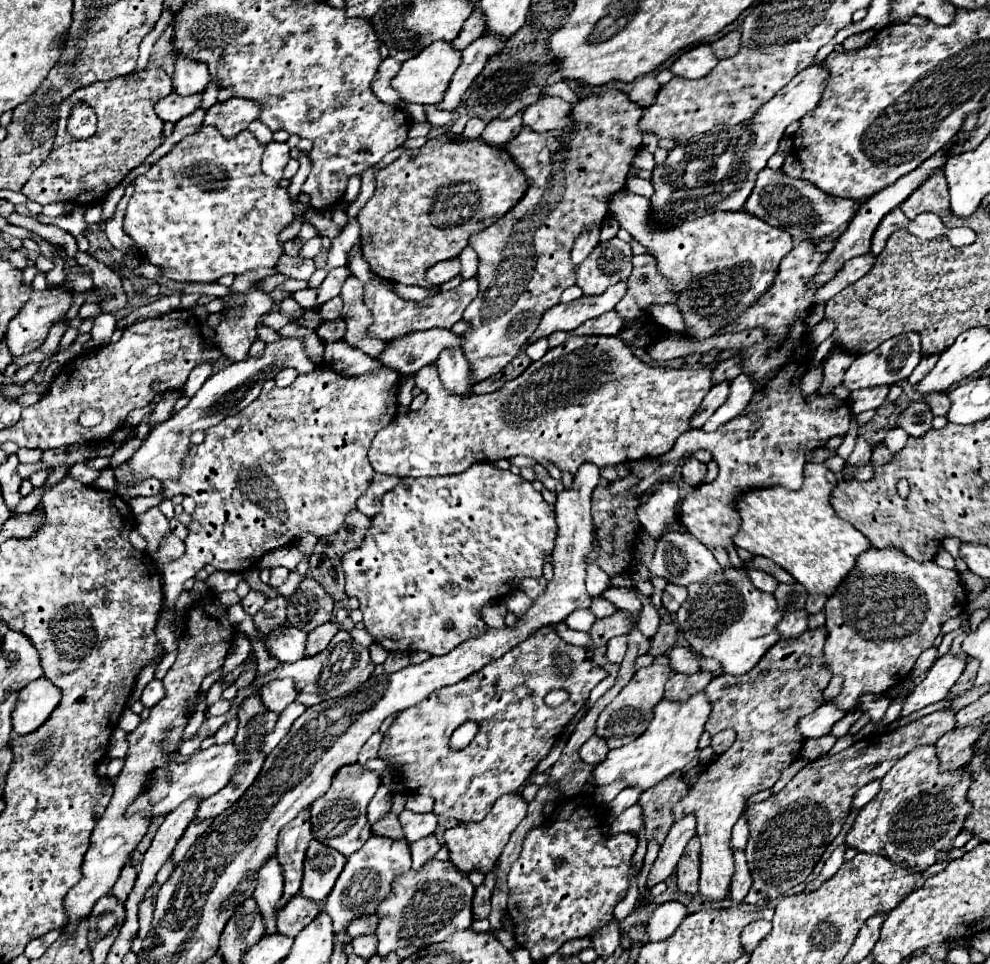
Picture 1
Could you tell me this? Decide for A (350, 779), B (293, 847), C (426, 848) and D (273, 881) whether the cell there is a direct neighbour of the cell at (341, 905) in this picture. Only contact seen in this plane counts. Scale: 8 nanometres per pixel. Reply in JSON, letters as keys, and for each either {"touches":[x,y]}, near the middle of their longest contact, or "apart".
{"A":{"touches":[360,847]},"B":"apart","C":{"touches":[410,855]},"D":"apart"}

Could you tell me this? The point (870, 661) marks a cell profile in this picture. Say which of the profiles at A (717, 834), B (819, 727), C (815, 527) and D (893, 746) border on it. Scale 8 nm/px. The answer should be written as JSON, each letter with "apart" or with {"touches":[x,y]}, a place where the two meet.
{"A":{"touches":[822,653]},"B":{"touches":[835,705]},"C":{"touches":[851,570]},"D":"apart"}

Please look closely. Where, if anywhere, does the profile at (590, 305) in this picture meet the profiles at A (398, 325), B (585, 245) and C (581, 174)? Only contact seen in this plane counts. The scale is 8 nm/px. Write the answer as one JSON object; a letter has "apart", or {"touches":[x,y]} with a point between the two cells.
{"A":"apart","B":"apart","C":{"touches":[537,324]}}

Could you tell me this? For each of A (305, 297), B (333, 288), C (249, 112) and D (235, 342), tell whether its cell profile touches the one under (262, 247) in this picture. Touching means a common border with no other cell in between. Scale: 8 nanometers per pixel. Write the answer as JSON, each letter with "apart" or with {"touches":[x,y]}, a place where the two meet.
{"A":"apart","B":"apart","C":{"touches":[222,133]},"D":{"touches":[254,269]}}

